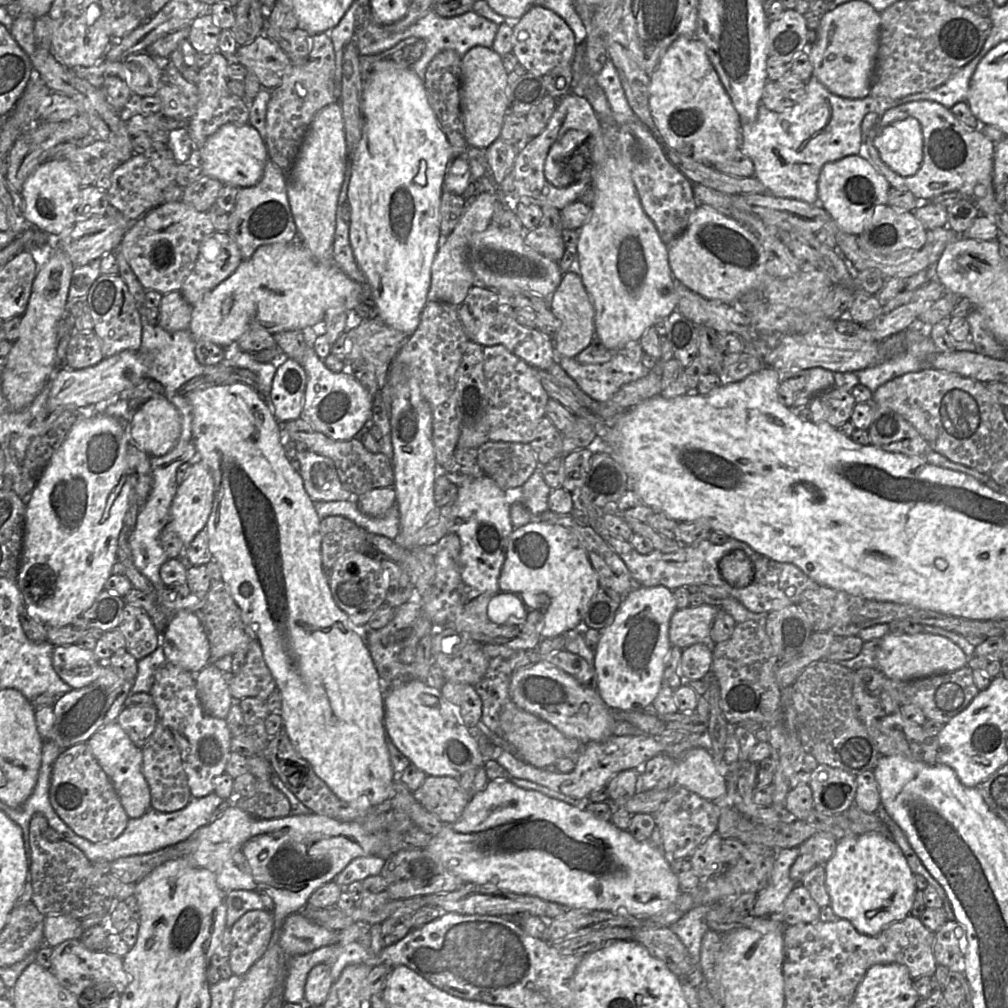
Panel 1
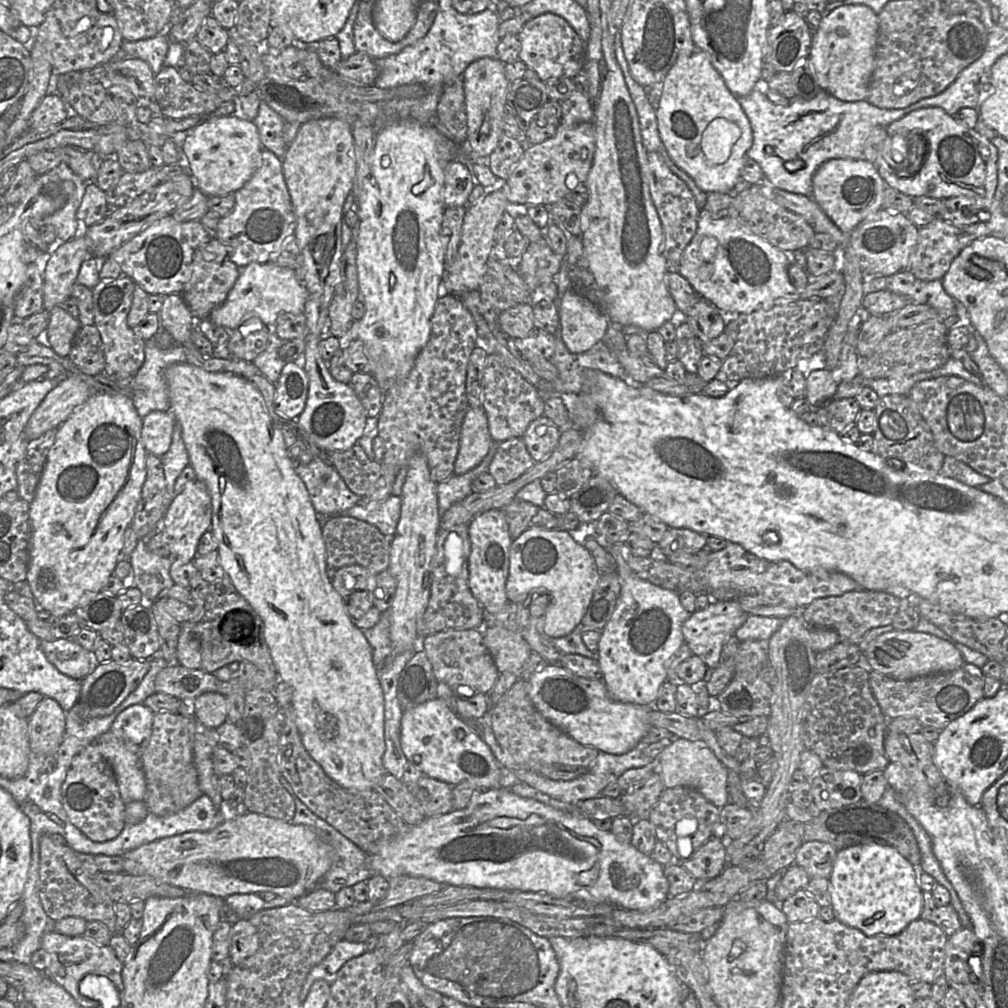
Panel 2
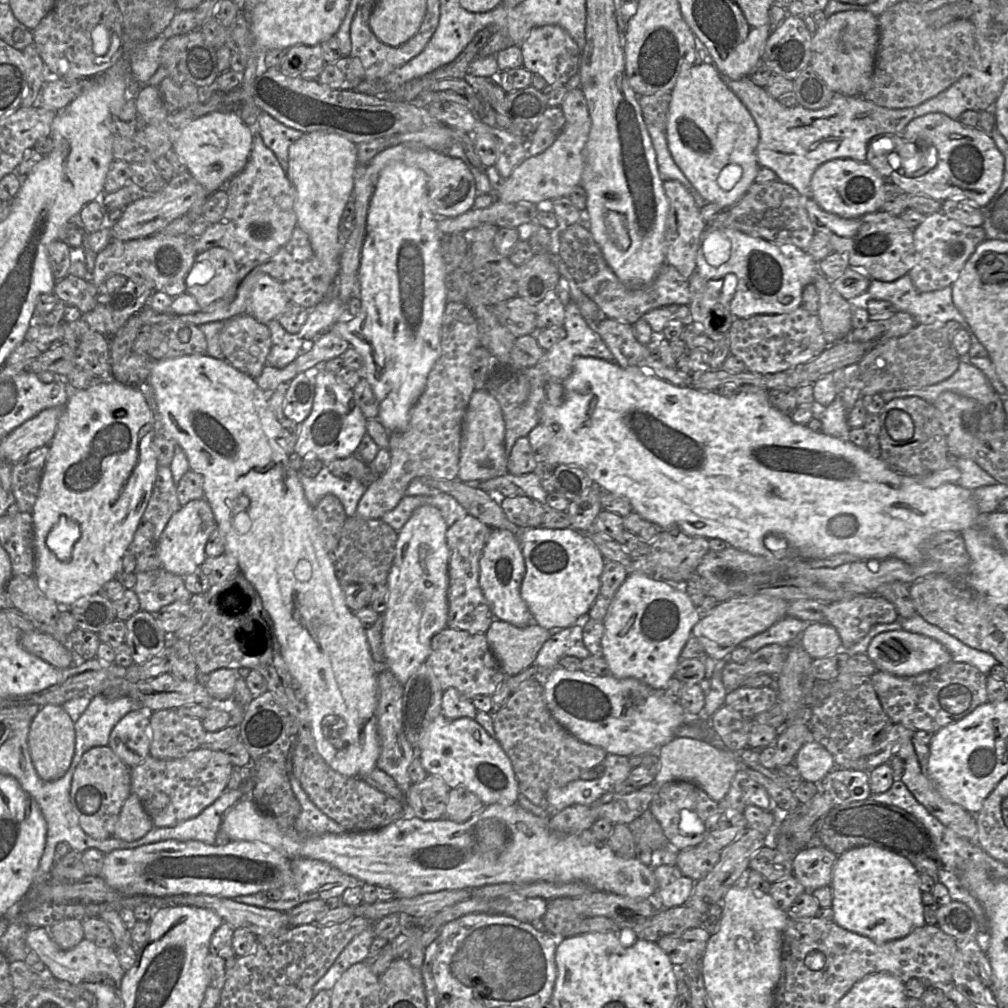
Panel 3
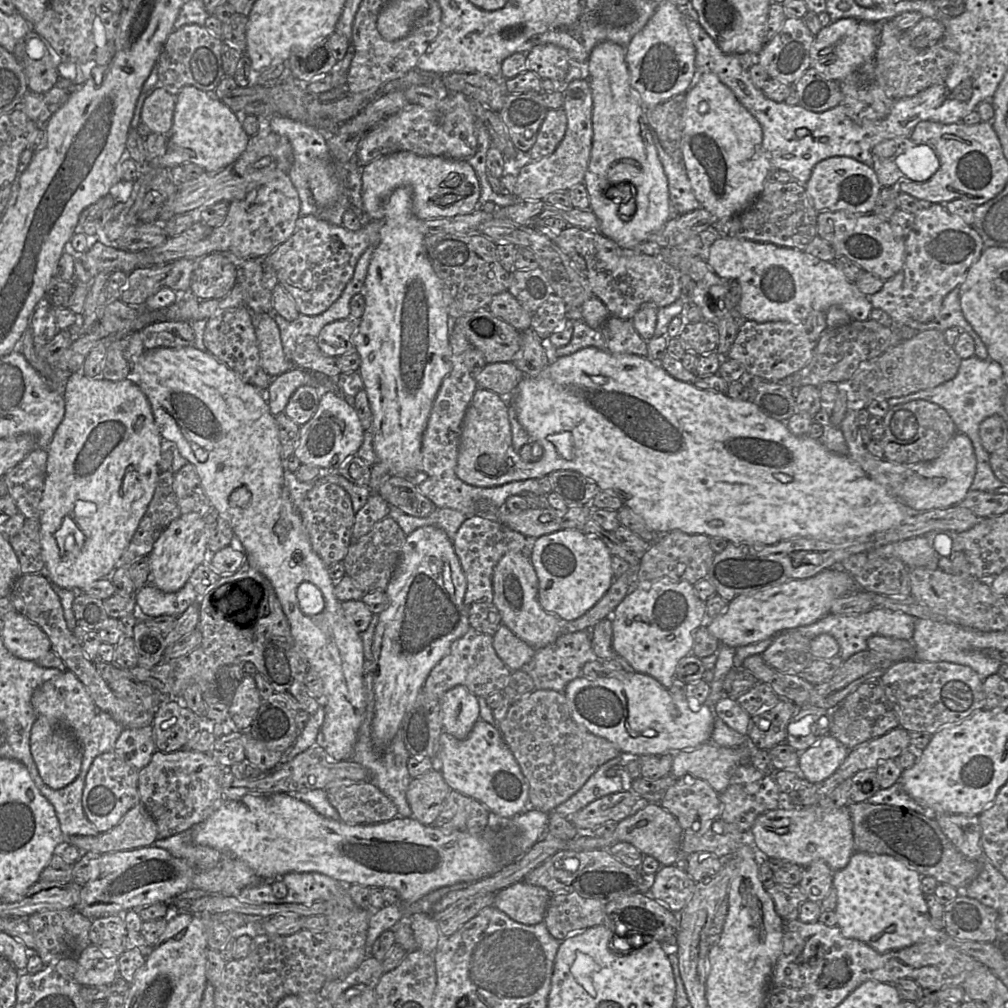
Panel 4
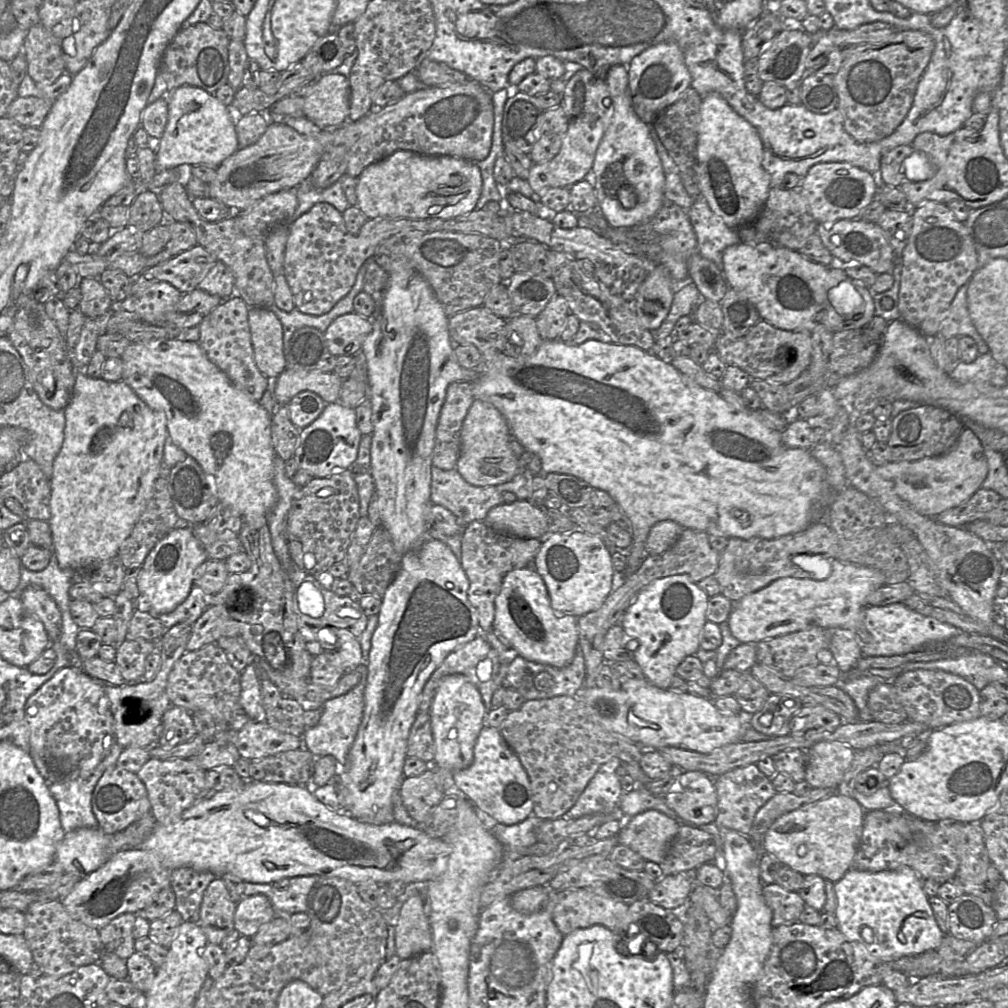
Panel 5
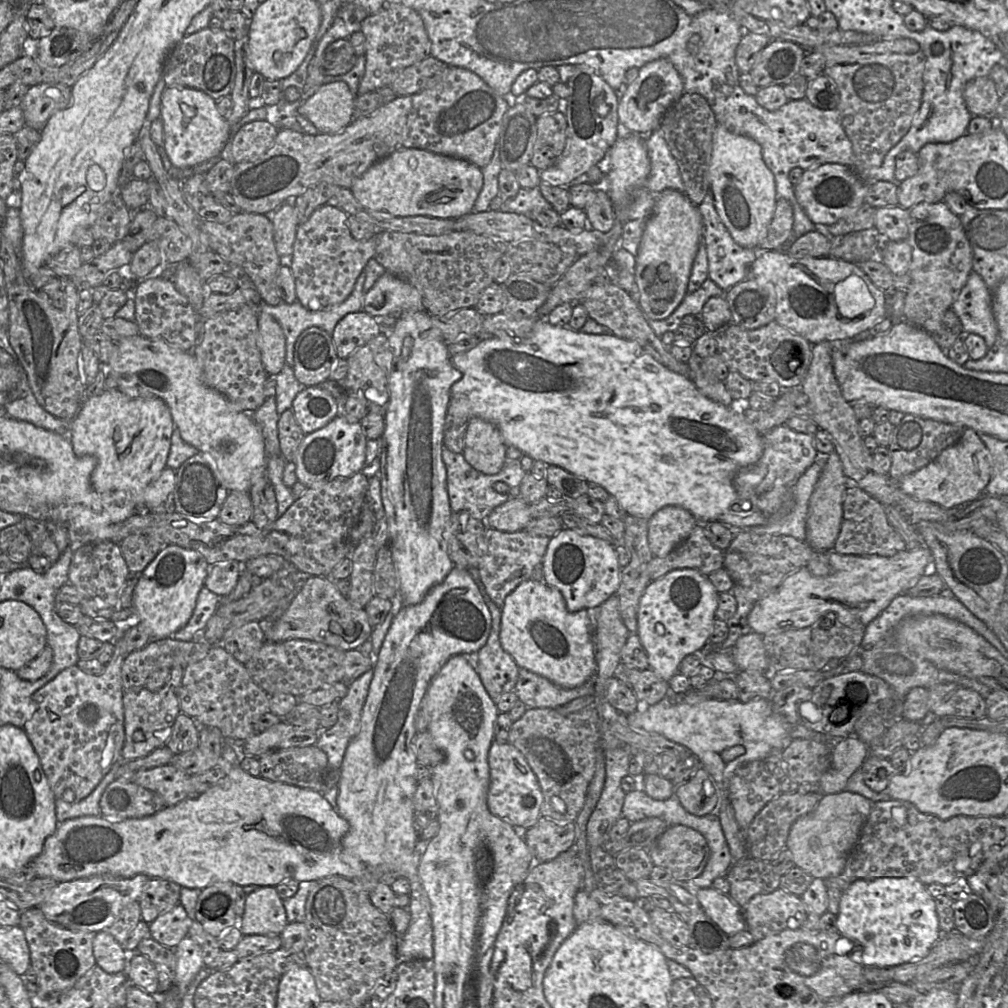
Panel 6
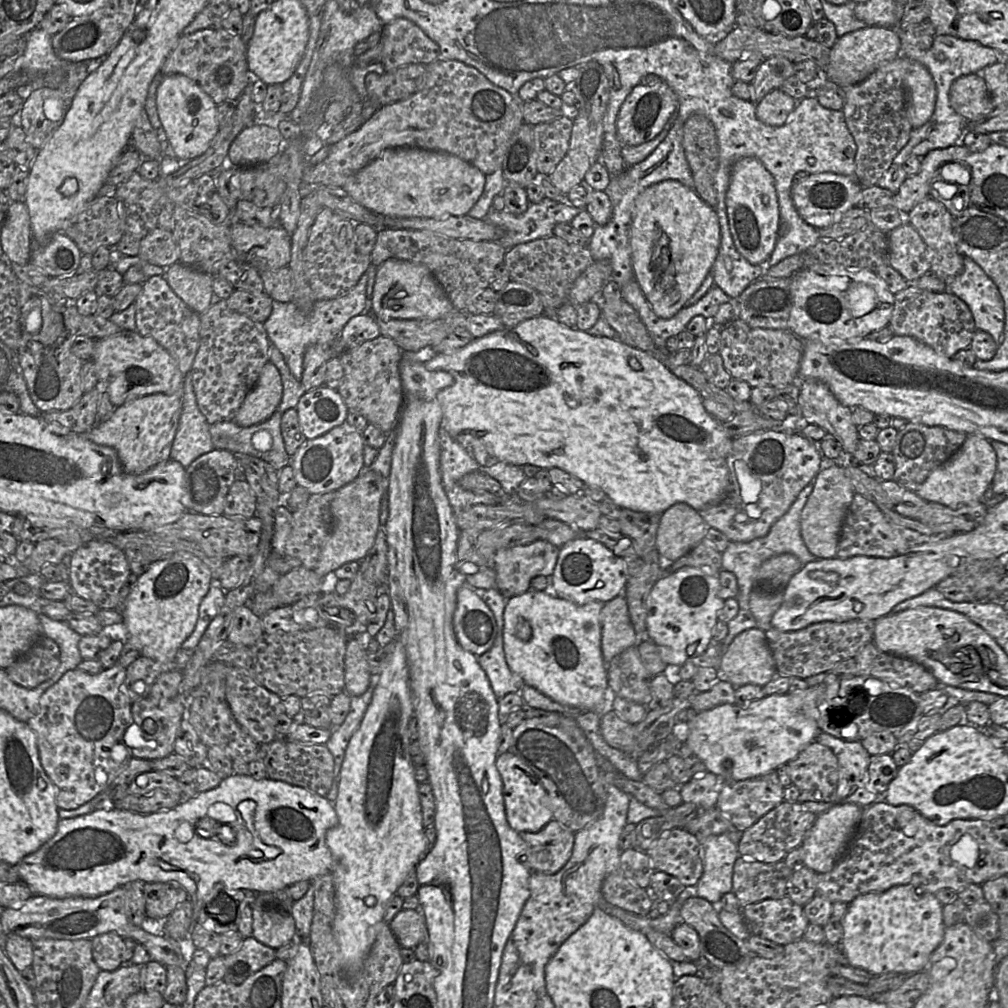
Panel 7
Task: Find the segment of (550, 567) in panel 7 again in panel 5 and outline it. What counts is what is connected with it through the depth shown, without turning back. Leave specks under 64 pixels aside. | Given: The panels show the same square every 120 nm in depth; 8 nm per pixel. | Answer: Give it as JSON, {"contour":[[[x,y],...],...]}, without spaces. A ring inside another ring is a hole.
{"contour":[[[475,520],[466,525],[461,535],[460,564],[469,579],[468,599],[477,610],[480,632],[493,629],[495,599],[505,575],[512,570],[527,567],[541,544],[541,539],[521,538],[498,532],[488,526],[485,520]]]}

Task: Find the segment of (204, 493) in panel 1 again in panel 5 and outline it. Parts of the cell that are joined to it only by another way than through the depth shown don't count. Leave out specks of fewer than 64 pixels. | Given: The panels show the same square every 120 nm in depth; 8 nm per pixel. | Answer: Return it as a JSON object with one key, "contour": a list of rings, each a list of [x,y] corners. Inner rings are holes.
{"contour":[[[191,527],[174,528],[153,547],[141,565],[137,578],[139,600],[136,603],[141,603],[154,615],[172,612],[188,597],[194,584],[194,573],[207,560],[207,554]]]}

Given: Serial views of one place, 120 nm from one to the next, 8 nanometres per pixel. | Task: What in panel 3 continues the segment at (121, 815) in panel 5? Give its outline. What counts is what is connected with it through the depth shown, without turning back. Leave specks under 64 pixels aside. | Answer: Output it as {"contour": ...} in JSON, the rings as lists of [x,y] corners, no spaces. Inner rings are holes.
{"contour":[[[108,745],[93,747],[83,754],[72,777],[70,799],[86,834],[98,840],[111,837],[123,804],[131,793],[131,768]]]}

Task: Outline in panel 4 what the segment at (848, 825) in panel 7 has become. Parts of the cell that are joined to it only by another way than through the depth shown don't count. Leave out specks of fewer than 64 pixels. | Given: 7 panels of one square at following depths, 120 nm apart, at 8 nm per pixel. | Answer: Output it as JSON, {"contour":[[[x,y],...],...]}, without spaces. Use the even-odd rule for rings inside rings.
{"contour":[[[783,804],[757,817],[748,833],[748,841],[765,858],[786,860],[801,867],[822,860],[834,872],[845,868],[855,852],[848,805],[826,809],[819,805],[795,807]]]}

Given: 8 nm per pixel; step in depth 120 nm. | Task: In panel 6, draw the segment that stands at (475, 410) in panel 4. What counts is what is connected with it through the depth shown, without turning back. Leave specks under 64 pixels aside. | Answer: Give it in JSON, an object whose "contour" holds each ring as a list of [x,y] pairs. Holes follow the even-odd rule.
{"contour":[[[472,417],[467,425],[463,456],[477,471],[494,475],[506,463],[507,444],[500,430],[492,423]]]}

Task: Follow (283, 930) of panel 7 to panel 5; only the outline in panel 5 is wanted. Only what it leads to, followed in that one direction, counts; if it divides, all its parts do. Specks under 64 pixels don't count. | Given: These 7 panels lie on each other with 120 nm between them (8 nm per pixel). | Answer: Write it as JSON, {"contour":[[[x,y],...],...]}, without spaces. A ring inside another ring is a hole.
{"contour":[[[257,894],[242,897],[234,914],[234,929],[247,938],[253,937],[262,927],[276,917],[276,910],[267,896]]]}

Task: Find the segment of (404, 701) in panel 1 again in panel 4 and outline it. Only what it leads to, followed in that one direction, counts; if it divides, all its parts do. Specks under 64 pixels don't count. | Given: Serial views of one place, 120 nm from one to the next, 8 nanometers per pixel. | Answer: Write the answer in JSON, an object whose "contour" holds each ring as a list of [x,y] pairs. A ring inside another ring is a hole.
{"contour":[[[478,720],[467,738],[459,740],[442,732],[439,750],[432,759],[432,769],[441,772],[451,790],[478,800],[492,814],[510,819],[528,805],[528,783],[498,728]]]}

